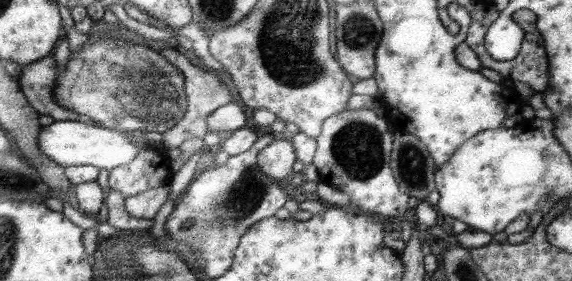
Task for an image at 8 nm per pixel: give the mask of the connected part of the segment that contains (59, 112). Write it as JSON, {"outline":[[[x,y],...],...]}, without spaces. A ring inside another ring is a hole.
{"outline":[[[46,56],[33,64],[24,65],[20,80],[27,100],[41,115],[51,116],[54,121],[82,120],[77,112],[61,108],[55,99],[59,68],[53,56]]]}

